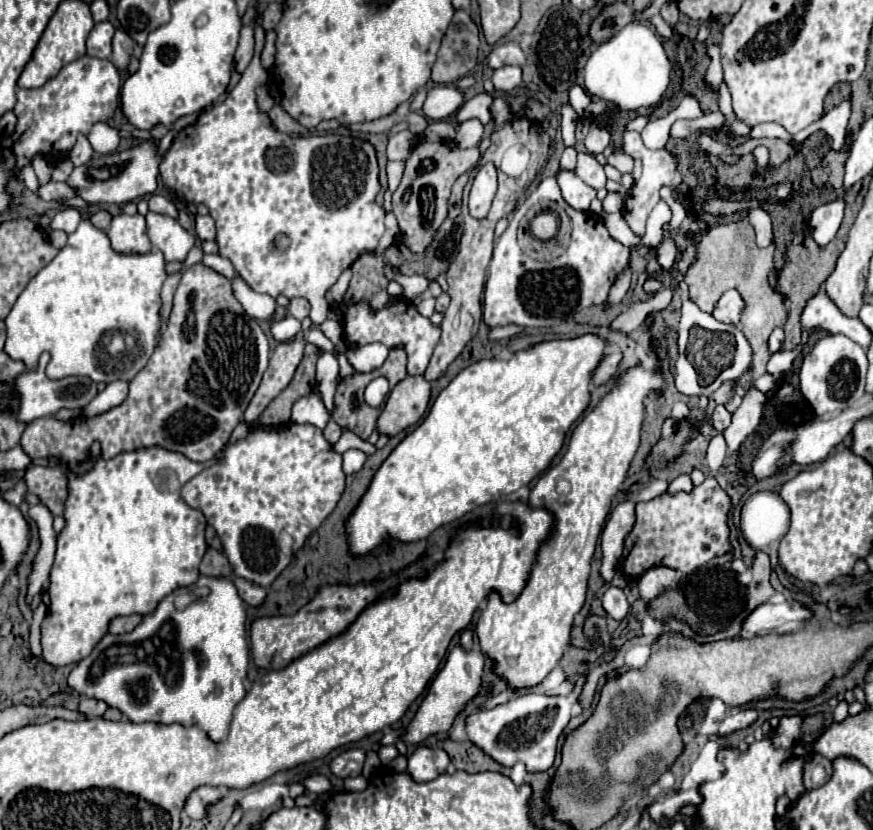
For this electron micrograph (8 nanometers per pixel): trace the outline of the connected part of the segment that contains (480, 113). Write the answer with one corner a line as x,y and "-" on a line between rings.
478,94
474,96
472,100
464,102
456,114
454,114
454,120
458,124
462,124
464,120
470,120
470,118
478,118
482,124
488,124
490,118
492,118
492,112
490,112
490,106
492,106
494,98
490,94

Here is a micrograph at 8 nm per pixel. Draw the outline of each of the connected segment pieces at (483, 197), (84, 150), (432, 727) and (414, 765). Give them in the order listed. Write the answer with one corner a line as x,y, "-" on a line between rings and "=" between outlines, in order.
484,164
474,176
470,198
468,198
468,208
470,216
474,218
484,218
490,210
492,198
496,194
496,166
494,164
=
78,134
78,138
76,138
76,144
72,146
72,150
68,152
68,158
72,160
72,164
74,166
82,166
82,164
86,164
88,160
90,160
90,156
92,156
92,146
90,146
90,142
88,142
88,138
84,136
84,134
=
454,646
446,658
446,664
440,668
440,672
434,676
430,690
426,694
426,698
420,704
420,710
416,712
414,720
408,726
406,736
402,738
404,742
412,742
412,744
420,744
424,738
428,738
430,734
436,732
446,732
456,714
468,704
468,700
472,696
476,696
480,692
482,686
482,672
484,672
484,654
480,650
470,650
464,652
460,646
=
418,746
408,758
408,772
416,782
428,782
446,772
448,762
450,758
442,748

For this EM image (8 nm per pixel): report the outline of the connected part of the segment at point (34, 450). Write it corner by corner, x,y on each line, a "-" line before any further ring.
194,264
182,274
166,330
162,332
148,364
132,378
126,400
94,418
66,422
54,420
50,416
38,418
28,424
20,444
30,450
31,458
46,458
56,454
62,456
74,470
88,470
94,464
94,460
88,456
88,448
96,440
102,444
104,458
114,458
114,454
126,450
162,446
166,450
180,452
194,462
208,462
226,446
232,430
242,422
244,406
252,400
262,374
268,368
268,352
268,340
262,328
234,298
232,282
204,264

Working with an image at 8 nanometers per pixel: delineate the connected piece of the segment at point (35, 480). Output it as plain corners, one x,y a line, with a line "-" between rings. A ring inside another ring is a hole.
28,468
24,474
24,482
28,492
36,494
40,502
52,512
52,516
62,514
64,500
68,494
62,468

